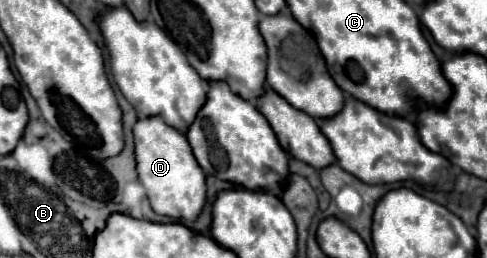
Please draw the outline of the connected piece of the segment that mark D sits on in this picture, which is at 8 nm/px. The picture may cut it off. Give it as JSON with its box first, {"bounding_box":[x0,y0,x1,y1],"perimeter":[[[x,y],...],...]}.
{"bounding_box":[133,117,207,223],"perimeter":[[[161,117],[139,119],[133,127],[133,135],[139,181],[147,191],[153,211],[159,215],[167,215],[171,219],[181,219],[185,223],[195,221],[203,211],[207,187],[203,169],[199,169],[199,163],[195,161],[195,157],[191,157],[187,137],[179,133],[175,127],[167,125]]]}

